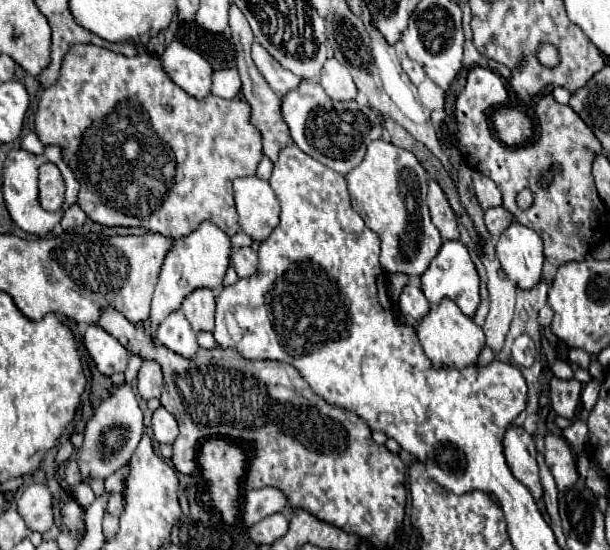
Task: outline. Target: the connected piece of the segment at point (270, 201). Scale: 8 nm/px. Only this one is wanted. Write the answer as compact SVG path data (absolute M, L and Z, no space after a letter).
M239 177L233 183L239 227L255 241L265 241L279 225L279 201L271 185L259 177Z

